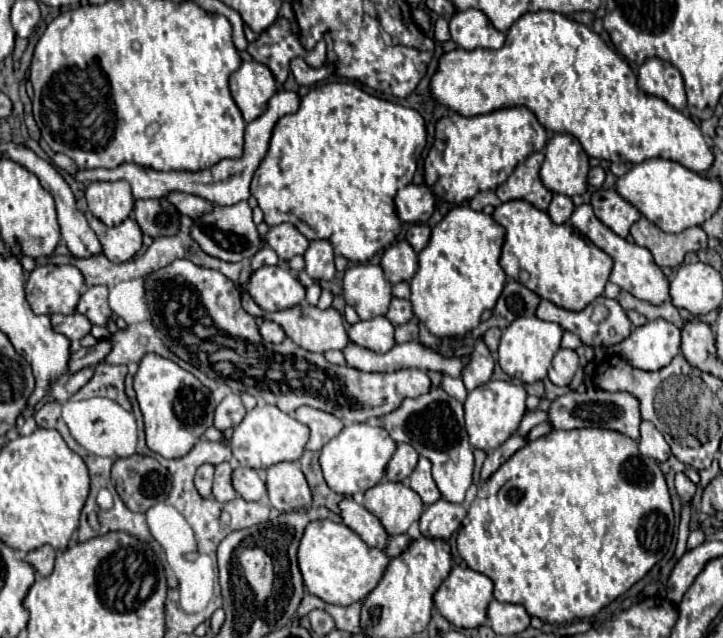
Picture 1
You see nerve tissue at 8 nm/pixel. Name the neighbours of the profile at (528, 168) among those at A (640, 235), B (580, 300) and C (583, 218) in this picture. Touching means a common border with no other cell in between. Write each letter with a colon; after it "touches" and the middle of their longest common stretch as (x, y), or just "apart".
A: apart
B: touches (527, 202)
C: apart

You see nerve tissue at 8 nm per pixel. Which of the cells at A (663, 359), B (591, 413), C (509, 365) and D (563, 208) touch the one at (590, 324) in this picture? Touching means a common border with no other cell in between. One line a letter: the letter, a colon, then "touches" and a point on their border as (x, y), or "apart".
A: touches (621, 339)
B: apart
C: touches (550, 321)
D: apart

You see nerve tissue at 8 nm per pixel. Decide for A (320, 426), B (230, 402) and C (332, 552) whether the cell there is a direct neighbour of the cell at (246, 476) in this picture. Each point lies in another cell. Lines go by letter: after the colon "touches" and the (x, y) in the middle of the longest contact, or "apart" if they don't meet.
A: apart
B: apart
C: apart

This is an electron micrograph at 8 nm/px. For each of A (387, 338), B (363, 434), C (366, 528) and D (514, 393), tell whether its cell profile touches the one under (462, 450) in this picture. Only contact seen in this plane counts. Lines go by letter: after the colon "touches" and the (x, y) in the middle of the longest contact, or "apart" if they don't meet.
A: apart
B: touches (387, 433)
C: apart
D: touches (465, 427)

